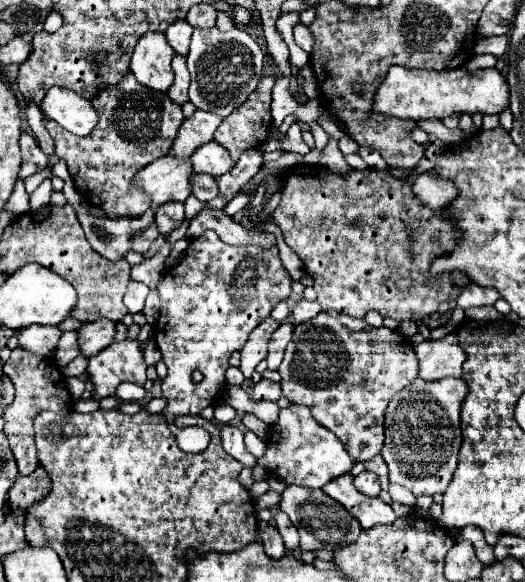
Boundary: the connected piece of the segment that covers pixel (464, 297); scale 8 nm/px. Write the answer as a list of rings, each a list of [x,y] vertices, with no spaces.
[[[469,283],[461,295],[457,297],[455,305],[461,309],[469,309],[469,307],[483,307],[483,305],[493,305],[499,299],[499,293],[495,289],[489,287],[479,287],[475,283]]]

